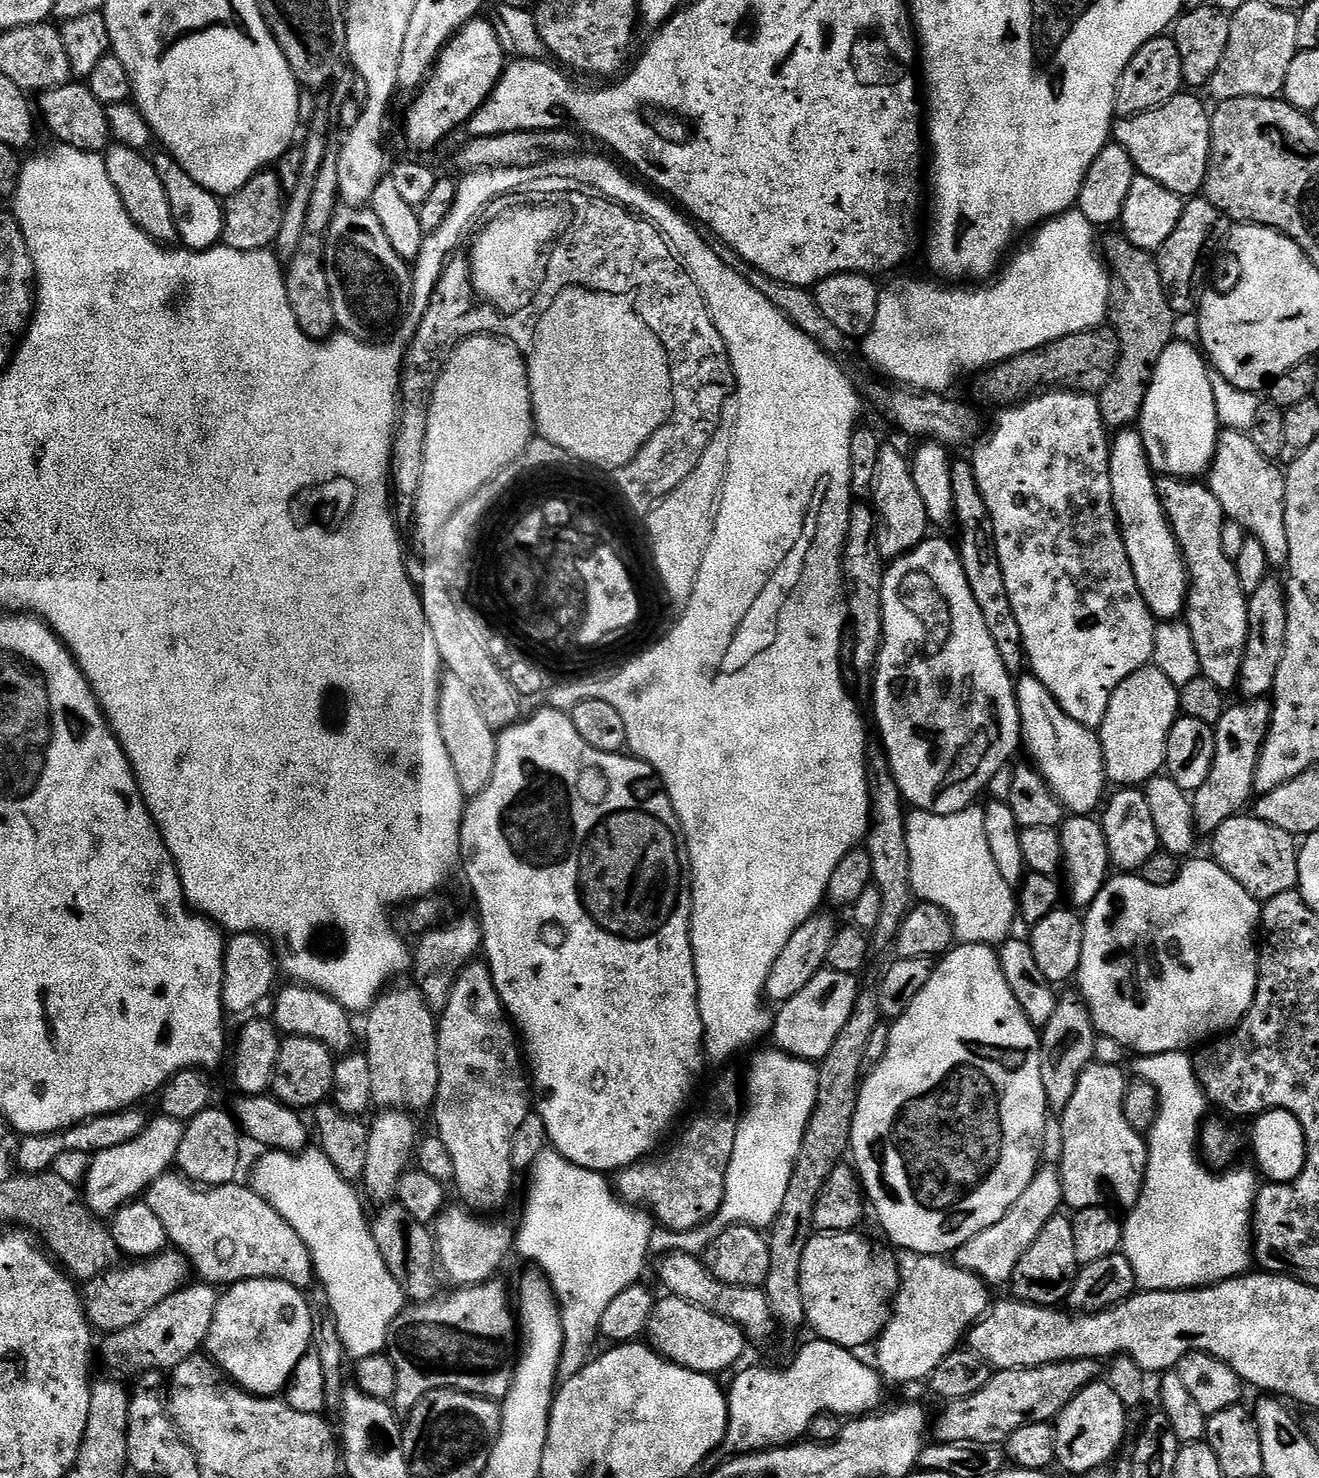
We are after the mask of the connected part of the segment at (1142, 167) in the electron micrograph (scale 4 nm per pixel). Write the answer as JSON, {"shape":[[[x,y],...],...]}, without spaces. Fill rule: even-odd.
{"shape":[[[1181,94],[1170,98],[1162,106],[1137,116],[1117,119],[1114,124],[1115,143],[1130,154],[1137,173],[1154,178],[1166,190],[1174,190],[1182,198],[1192,198],[1203,189],[1206,170],[1210,162],[1212,117],[1209,105],[1199,100],[1199,95]]]}

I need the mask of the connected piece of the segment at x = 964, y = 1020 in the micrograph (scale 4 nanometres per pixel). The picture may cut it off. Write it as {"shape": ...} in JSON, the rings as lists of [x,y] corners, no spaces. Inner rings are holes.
{"shape":[[[960,944],[953,947],[937,963],[930,982],[910,1002],[906,1014],[902,1014],[891,1025],[892,1033],[888,1036],[888,1049],[884,1057],[876,1064],[872,1073],[863,1077],[860,1086],[860,1097],[854,1114],[850,1156],[854,1167],[864,1185],[867,1203],[876,1211],[876,1220],[884,1227],[884,1232],[900,1248],[908,1252],[916,1252],[917,1257],[943,1256],[955,1253],[974,1234],[982,1234],[994,1222],[998,1222],[1022,1198],[1022,1190],[1030,1186],[1034,1174],[1041,1167],[1040,1147],[1044,1144],[1044,1131],[1048,1128],[1050,1109],[1046,1090],[1042,1090],[1042,1054],[1040,1053],[1041,1033],[1026,1018],[1022,1006],[1018,1006],[1018,998],[1014,998],[1014,990],[1010,990],[1010,982],[1006,982],[1006,974],[1002,974],[1002,966],[997,949],[990,944]]]}

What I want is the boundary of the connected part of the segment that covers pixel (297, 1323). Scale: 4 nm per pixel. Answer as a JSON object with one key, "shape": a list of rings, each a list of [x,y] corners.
{"shape":[[[243,1280],[241,1284],[231,1285],[221,1295],[210,1326],[206,1352],[224,1375],[235,1380],[245,1392],[275,1397],[287,1389],[292,1371],[311,1348],[310,1310],[305,1293],[281,1280]]]}

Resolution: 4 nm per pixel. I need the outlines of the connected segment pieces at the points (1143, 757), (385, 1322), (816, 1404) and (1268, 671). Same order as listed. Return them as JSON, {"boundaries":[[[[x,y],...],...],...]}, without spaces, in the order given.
{"boundaries":[[[[1149,666],[1130,674],[1118,690],[1110,698],[1110,706],[1106,710],[1106,718],[1100,723],[1098,735],[1104,750],[1104,768],[1109,781],[1116,786],[1143,786],[1153,776],[1161,775],[1166,758],[1166,746],[1170,738],[1170,730],[1174,726],[1180,711],[1180,688],[1166,678],[1166,674],[1155,666]]],[[[309,1146],[299,1154],[275,1150],[263,1154],[252,1168],[250,1187],[270,1202],[306,1242],[316,1267],[316,1280],[329,1294],[337,1314],[344,1351],[356,1362],[383,1353],[388,1347],[388,1328],[406,1307],[406,1297],[386,1262],[382,1262],[382,1254],[378,1254],[369,1217],[364,1217],[361,1193],[341,1178],[334,1162],[319,1147]]],[[[812,1338],[812,1341],[789,1362],[785,1368],[744,1368],[741,1367],[735,1373],[736,1377],[732,1380],[732,1385],[727,1385],[726,1395],[728,1397],[728,1421],[726,1422],[726,1434],[724,1435],[723,1447],[729,1448],[732,1454],[747,1454],[749,1452],[767,1452],[770,1448],[786,1448],[797,1442],[803,1441],[808,1436],[808,1427],[814,1422],[814,1418],[831,1414],[841,1418],[855,1418],[865,1414],[871,1414],[881,1407],[880,1399],[884,1396],[885,1381],[879,1371],[871,1363],[863,1364],[859,1360],[859,1355],[853,1354],[849,1349],[840,1348],[836,1344],[831,1344],[819,1338]]],[[[1270,574],[1262,582],[1262,586],[1258,586],[1258,590],[1254,590],[1254,594],[1248,597],[1248,641],[1246,642],[1246,658],[1242,658],[1242,670],[1240,671],[1240,682],[1238,685],[1239,695],[1244,698],[1264,698],[1269,695],[1274,686],[1274,682],[1278,678],[1278,666],[1282,666],[1282,658],[1286,654],[1286,622],[1288,621],[1288,593],[1286,584],[1283,579],[1280,580],[1276,574]]]]}

